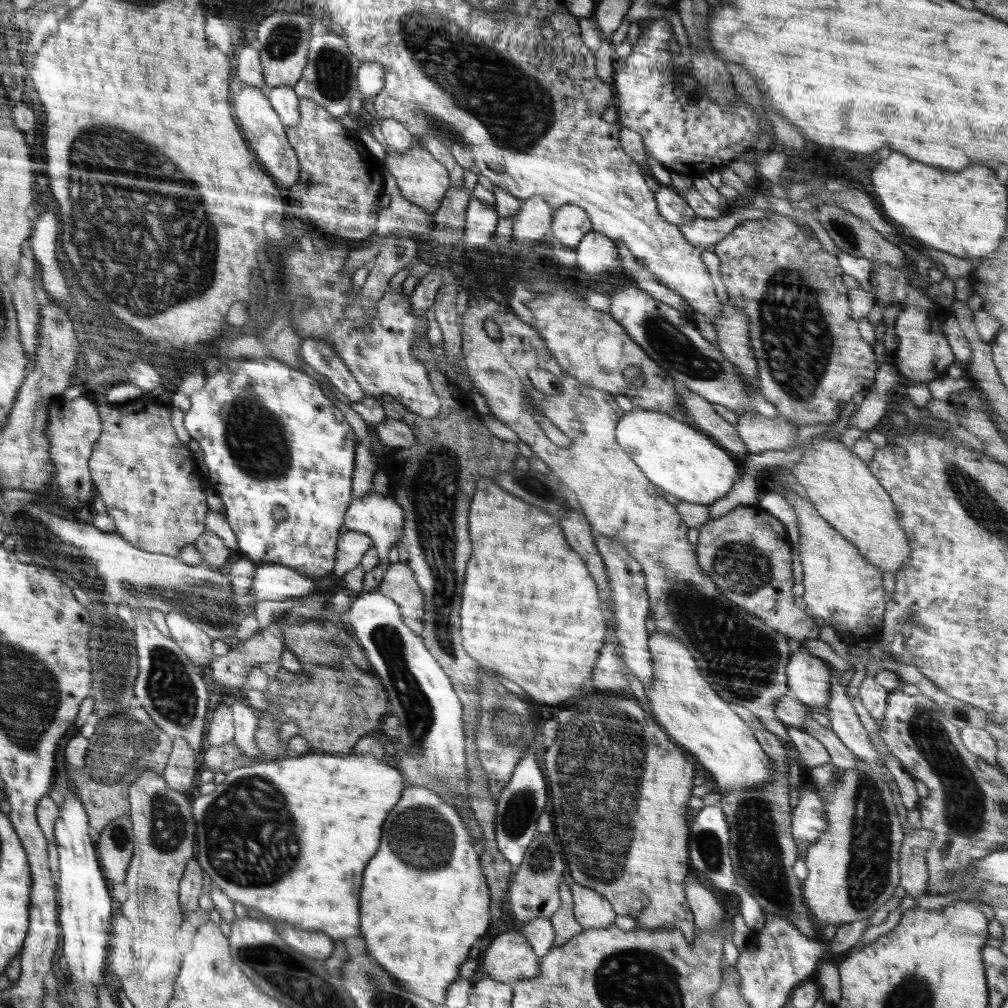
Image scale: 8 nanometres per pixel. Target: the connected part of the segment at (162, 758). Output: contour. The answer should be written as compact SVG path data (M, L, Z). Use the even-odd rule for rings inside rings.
M134 705L119 717L102 720L95 726L89 740L85 763L81 769L68 768L67 778L78 787L79 798L90 815L91 827L97 837L115 818L131 816L128 793L131 784L146 768L163 774L172 750L170 739L148 717L142 706Z

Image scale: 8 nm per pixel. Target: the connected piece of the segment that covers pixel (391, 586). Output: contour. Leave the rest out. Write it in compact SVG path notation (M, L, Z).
M390 563L385 575L382 578L382 583L376 588L376 591L396 602L402 612L402 621L404 624L415 632L416 636L423 636L423 620L424 617L424 598L418 583L414 579L414 573L408 566L402 563Z

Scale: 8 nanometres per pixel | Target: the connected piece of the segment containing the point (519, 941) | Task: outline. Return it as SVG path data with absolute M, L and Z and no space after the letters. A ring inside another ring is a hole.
M510 931L498 935L480 957L480 969L491 979L514 984L540 974L540 959L524 933Z

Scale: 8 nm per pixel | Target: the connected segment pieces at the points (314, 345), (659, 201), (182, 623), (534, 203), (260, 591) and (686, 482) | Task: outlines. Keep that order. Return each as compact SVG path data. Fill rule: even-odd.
M302 339L300 350L303 362L309 364L316 372L323 374L339 392L353 402L361 402L363 390L352 378L350 369L335 350L327 347L326 341L309 339L309 344Z
M660 184L653 193L657 209L664 220L679 225L696 217L685 197L681 197L672 187Z
M179 613L166 615L166 624L174 642L199 671L212 665L216 658L212 649L214 640L206 632L202 632L186 616Z
M530 197L522 200L521 207L513 221L512 240L545 240L551 228L552 210L542 197Z
M259 564L258 566L255 566L254 577L252 577L252 587L250 587L250 591L248 591L248 593L246 593L246 596L250 596L250 598L252 598L252 604L257 604L260 601L266 601L266 600L268 600L268 601L286 601L287 599L300 599L300 597L306 596L308 594L312 594L312 593L320 594L319 592L316 592L317 584L318 584L317 580L306 578L306 576L304 576L299 571L296 571L295 569L290 569L287 566L276 565L276 564Z
M635 408L625 412L617 422L615 437L624 452L638 465L653 485L684 502L708 506L719 498L725 497L731 491L732 485L740 478L738 466L735 465L736 457L724 447L716 445L708 435L660 411Z

